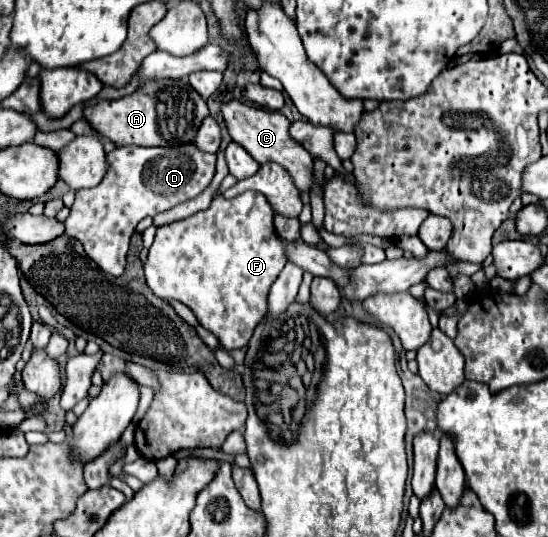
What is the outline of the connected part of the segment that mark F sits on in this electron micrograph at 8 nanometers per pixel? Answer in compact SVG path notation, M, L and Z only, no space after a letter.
M245 191L233 199L219 195L211 201L209 209L159 227L145 263L145 279L157 297L185 303L199 325L211 331L223 349L231 351L249 343L253 329L267 311L269 289L285 263L285 247L281 247L281 237L273 227L273 209L261 193Z

